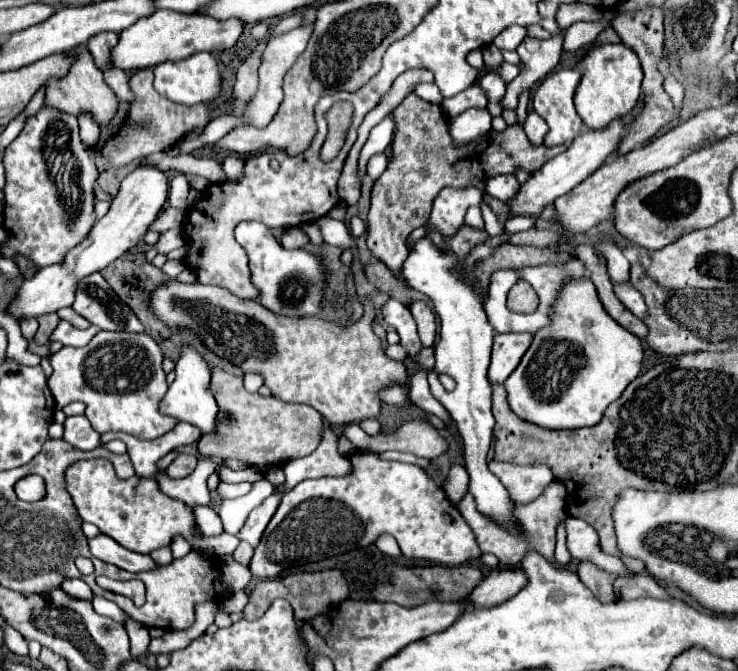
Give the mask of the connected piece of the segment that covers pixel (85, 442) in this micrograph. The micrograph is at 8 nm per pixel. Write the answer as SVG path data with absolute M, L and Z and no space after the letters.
M69 416L65 420L63 440L79 450L93 450L99 446L99 434L93 430L89 420L81 416Z

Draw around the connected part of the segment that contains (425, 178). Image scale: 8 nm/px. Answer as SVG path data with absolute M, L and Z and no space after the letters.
M409 94L397 108L395 108L395 126L394 137L391 143L392 158L388 162L386 170L375 180L373 190L371 190L371 210L369 210L369 226L367 226L367 246L371 250L373 256L377 256L381 262L385 262L389 266L389 270L403 280L403 276L399 274L401 262L405 262L407 256L407 248L405 248L405 238L415 230L427 224L431 208L433 208L433 200L437 198L437 194L443 188L469 188L475 186L483 192L485 202L489 204L489 208L501 218L507 220L509 218L509 208L505 202L485 194L485 182L493 176L499 174L515 174L519 168L525 170L527 174L537 172L547 160L555 158L557 154L565 152L565 146L535 146L529 142L529 138L525 136L521 126L507 126L503 132L493 132L489 130L485 136L473 140L473 144L463 144L457 146L449 134L449 118L443 112L443 108L439 104L431 104L423 98L419 98L417 94Z

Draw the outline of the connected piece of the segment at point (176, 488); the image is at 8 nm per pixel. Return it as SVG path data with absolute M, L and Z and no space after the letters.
M199 458L195 472L183 480L169 480L167 476L161 476L161 474L155 474L153 480L159 484L163 494L183 500L193 510L195 506L209 504L209 488L205 482L211 472L215 472L215 462Z

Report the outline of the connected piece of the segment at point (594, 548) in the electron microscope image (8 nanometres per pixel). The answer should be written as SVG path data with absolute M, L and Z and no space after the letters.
M567 518L565 528L567 528L567 548L575 560L593 560L593 564L597 564L599 568L603 568L611 574L617 574L617 576L633 574L625 568L625 564L621 564L619 558L605 556L601 552L597 532L585 520Z

